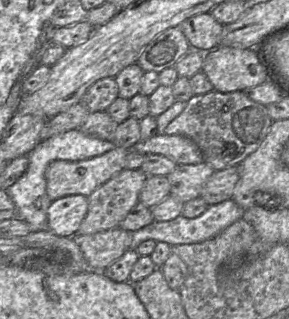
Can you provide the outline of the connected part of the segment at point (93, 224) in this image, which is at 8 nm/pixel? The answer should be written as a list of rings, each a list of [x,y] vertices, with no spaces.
[[[123,169],[94,190],[88,198],[88,210],[77,237],[119,227],[139,202],[148,176],[141,169]]]

